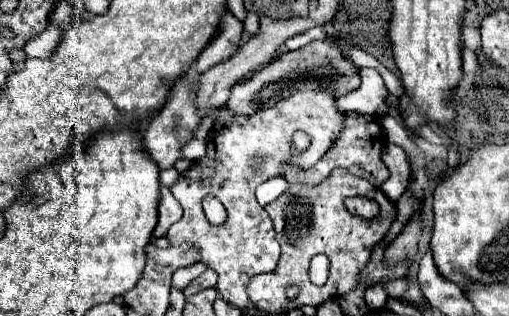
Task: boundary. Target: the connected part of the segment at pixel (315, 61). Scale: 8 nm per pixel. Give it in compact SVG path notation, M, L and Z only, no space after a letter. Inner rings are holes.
M323 39L323 41L313 41L297 51L287 51L281 53L281 57L277 57L275 61L267 63L267 67L263 67L261 71L257 71L251 79L245 79L241 83L237 83L231 89L231 97L227 101L229 109L233 109L233 113L243 113L243 115L251 115L257 109L275 105L277 101L303 91L303 89L313 89L313 83L329 89L335 97L347 95L353 89L357 89L361 85L359 79L359 67L353 65L349 59L343 57L341 47L335 39Z

